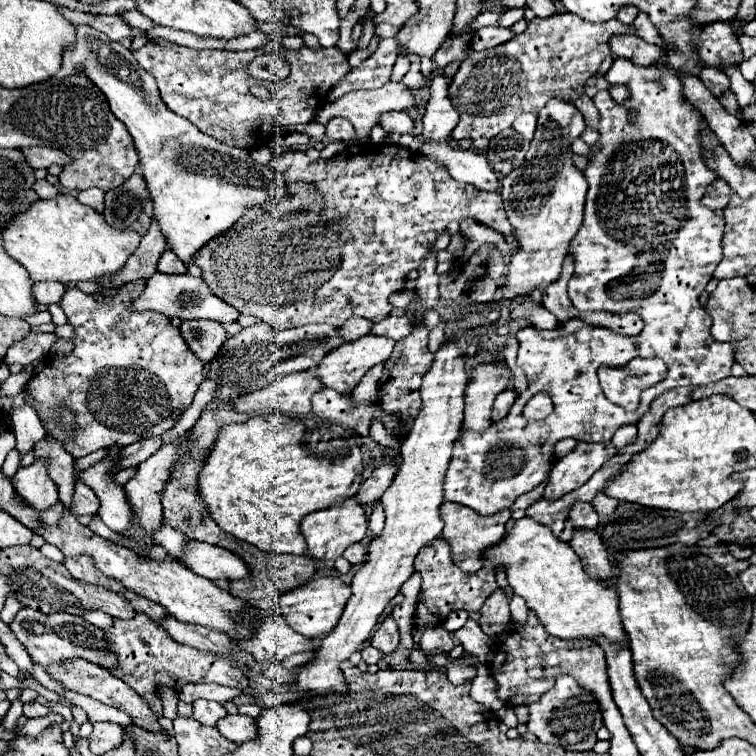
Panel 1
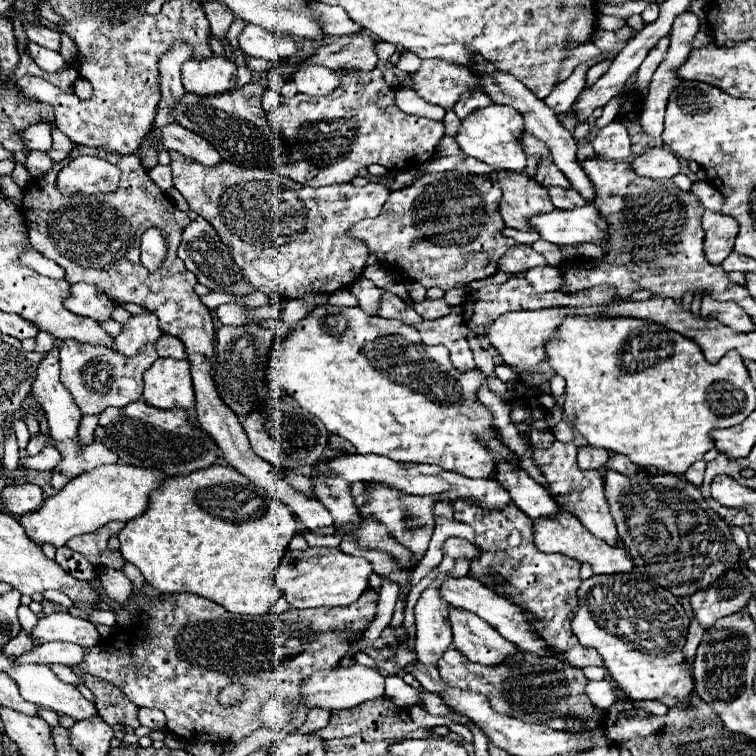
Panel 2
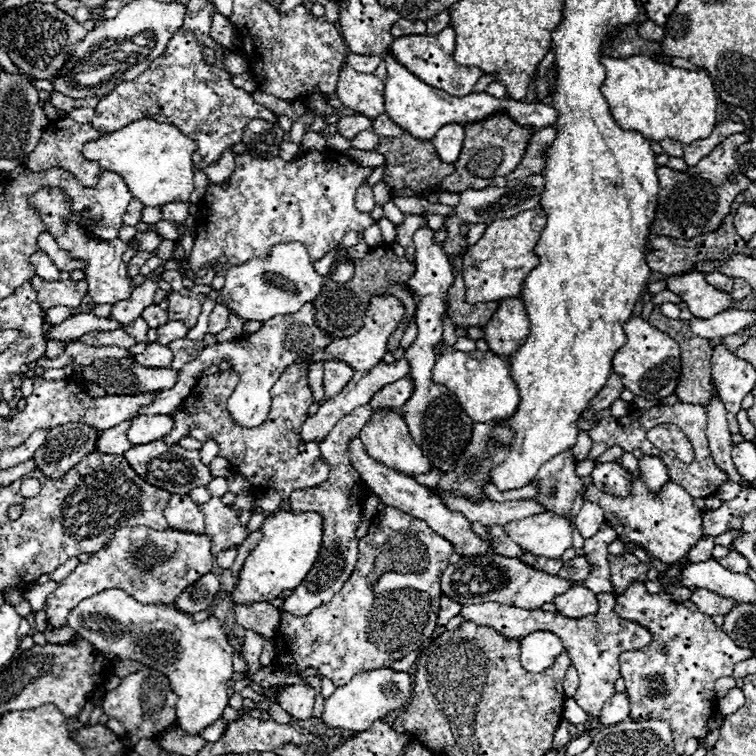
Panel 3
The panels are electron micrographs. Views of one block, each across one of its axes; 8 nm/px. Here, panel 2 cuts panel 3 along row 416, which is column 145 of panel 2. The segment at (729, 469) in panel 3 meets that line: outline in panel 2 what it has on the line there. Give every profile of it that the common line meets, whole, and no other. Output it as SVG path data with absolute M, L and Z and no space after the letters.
M140 708L138 720L140 720L142 726L148 726L150 730L158 730L158 728L164 728L166 726L164 712L154 710L154 708Z

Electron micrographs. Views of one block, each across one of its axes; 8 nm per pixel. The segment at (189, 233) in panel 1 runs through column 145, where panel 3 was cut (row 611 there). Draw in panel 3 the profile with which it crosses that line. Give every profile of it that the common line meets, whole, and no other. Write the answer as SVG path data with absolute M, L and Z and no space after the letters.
M118 588L104 590L78 602L68 614L68 626L86 638L90 644L104 648L112 660L132 658L146 668L154 668L170 678L172 690L178 694L176 726L190 736L222 718L228 706L228 684L232 680L232 646L220 622L210 616L204 622L194 622L190 614L178 612L166 604L140 604L130 594Z

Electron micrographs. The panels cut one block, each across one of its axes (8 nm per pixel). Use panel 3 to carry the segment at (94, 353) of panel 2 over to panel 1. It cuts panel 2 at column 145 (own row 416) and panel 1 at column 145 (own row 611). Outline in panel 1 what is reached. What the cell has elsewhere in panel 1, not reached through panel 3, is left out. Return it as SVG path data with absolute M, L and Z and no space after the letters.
M156 272L152 278L148 278L142 294L132 302L130 310L132 312L148 312L148 310L158 312L170 320L174 320L174 318L180 318L180 320L208 318L208 320L216 320L222 324L234 322L240 316L240 312L236 312L236 308L232 308L230 304L226 304L224 300L214 296L202 278L194 278L192 274L160 274L160 272Z

